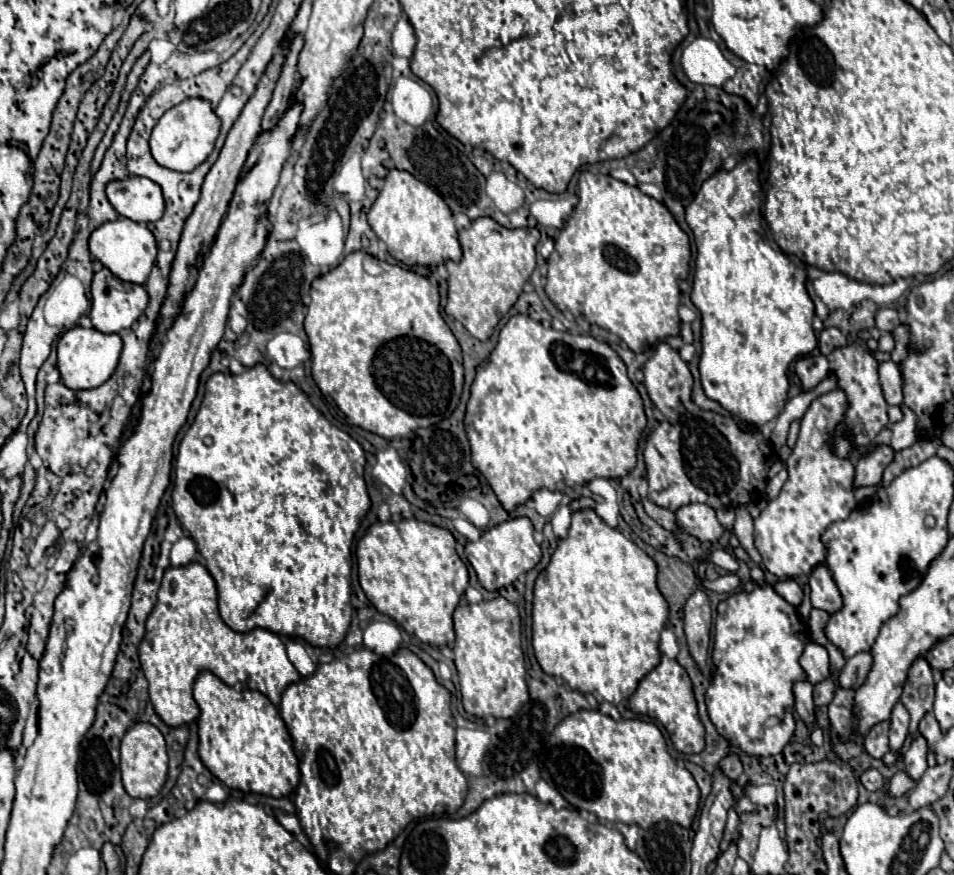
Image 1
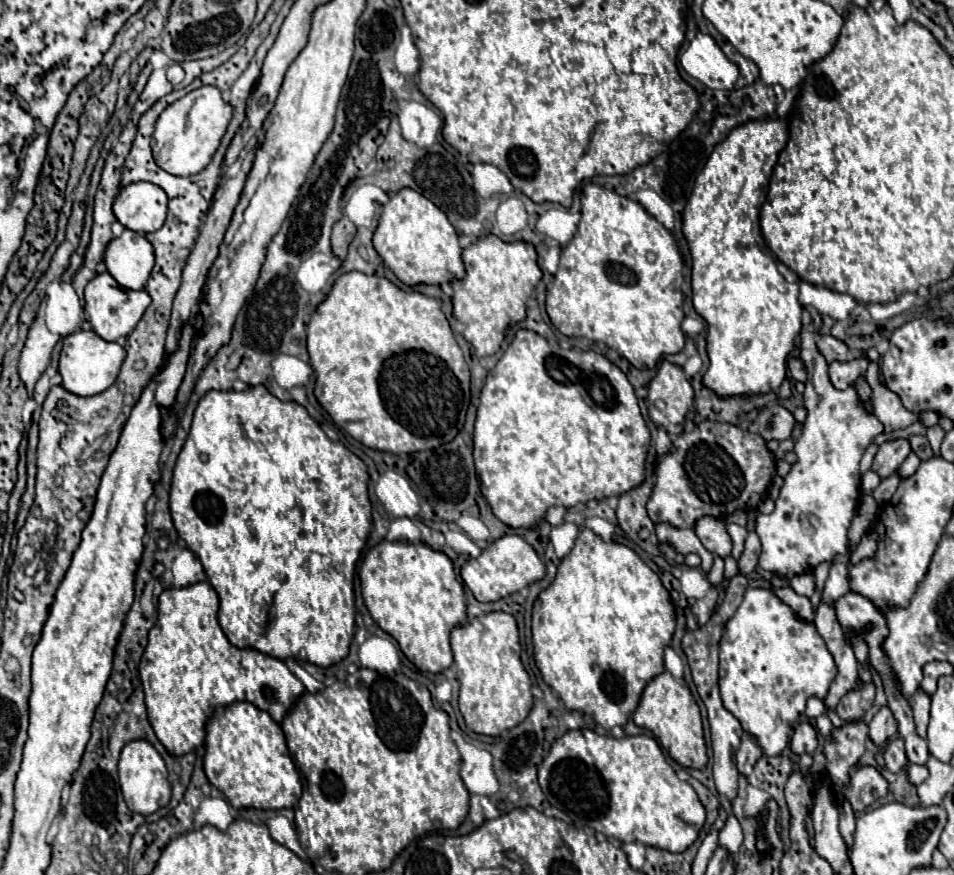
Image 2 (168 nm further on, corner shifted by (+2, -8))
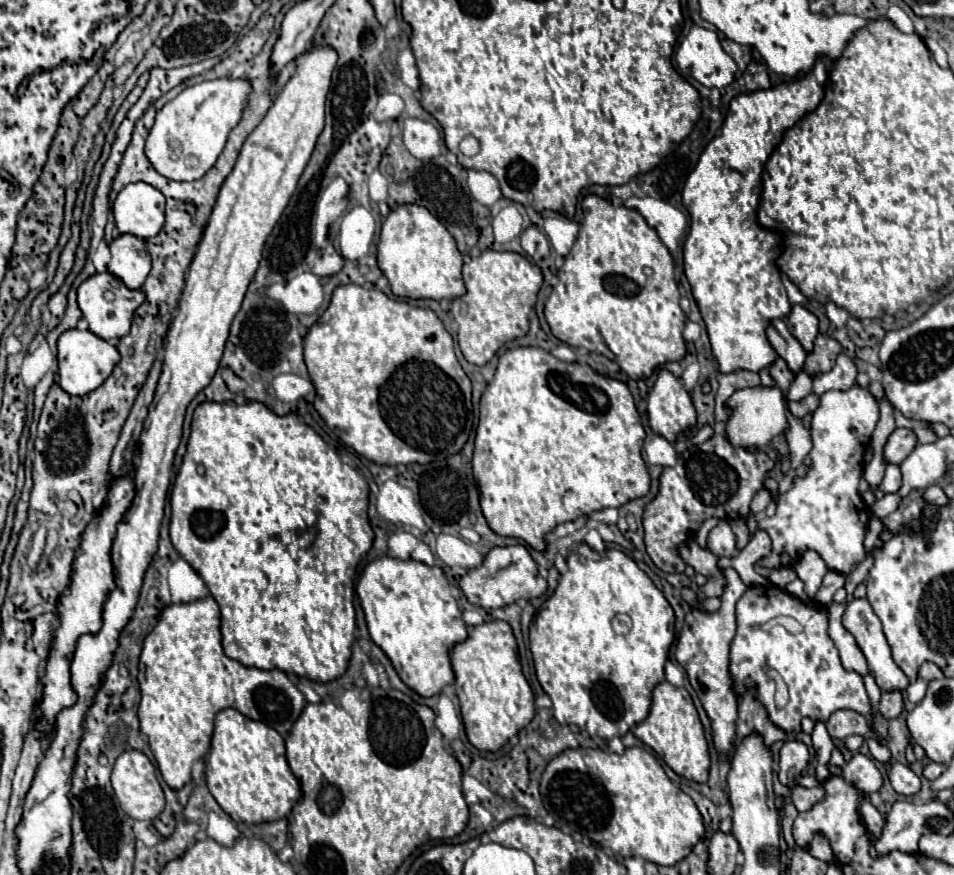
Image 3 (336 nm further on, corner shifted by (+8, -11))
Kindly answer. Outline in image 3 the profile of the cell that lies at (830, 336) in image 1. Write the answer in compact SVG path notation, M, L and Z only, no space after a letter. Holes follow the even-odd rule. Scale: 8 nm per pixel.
M817 335L813 351L807 355L807 361L803 365L803 371L811 377L827 373L835 365L839 353L841 353L841 345L833 337Z

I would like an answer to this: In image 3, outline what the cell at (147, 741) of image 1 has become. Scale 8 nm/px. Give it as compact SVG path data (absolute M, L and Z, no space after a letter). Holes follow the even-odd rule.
M125 751L117 757L113 767L113 775L111 775L111 783L113 783L114 797L119 799L123 811L131 819L153 821L165 807L165 797L163 797L163 789L157 781L157 775L155 775L155 767L141 751Z

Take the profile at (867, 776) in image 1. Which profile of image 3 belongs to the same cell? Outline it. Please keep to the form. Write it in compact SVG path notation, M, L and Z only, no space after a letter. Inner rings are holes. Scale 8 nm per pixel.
M855 753L847 761L847 765L843 767L843 777L847 783L861 789L863 793L873 793L883 785L883 777L875 763L861 753Z

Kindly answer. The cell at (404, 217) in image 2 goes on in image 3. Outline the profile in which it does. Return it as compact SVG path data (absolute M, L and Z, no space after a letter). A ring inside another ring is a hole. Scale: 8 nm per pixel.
M399 205L383 219L377 263L383 275L389 279L395 297L453 301L467 291L461 279L463 259L455 239L445 225L421 205Z

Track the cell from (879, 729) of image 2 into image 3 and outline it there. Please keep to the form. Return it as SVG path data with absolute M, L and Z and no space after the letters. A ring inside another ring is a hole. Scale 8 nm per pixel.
M883 691L879 711L885 719L895 719L903 711L903 695L901 691Z

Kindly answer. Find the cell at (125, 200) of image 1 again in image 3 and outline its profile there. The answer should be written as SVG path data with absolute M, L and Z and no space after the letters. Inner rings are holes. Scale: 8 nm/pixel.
M129 183L117 195L113 213L121 233L151 239L165 223L165 197L149 183Z

